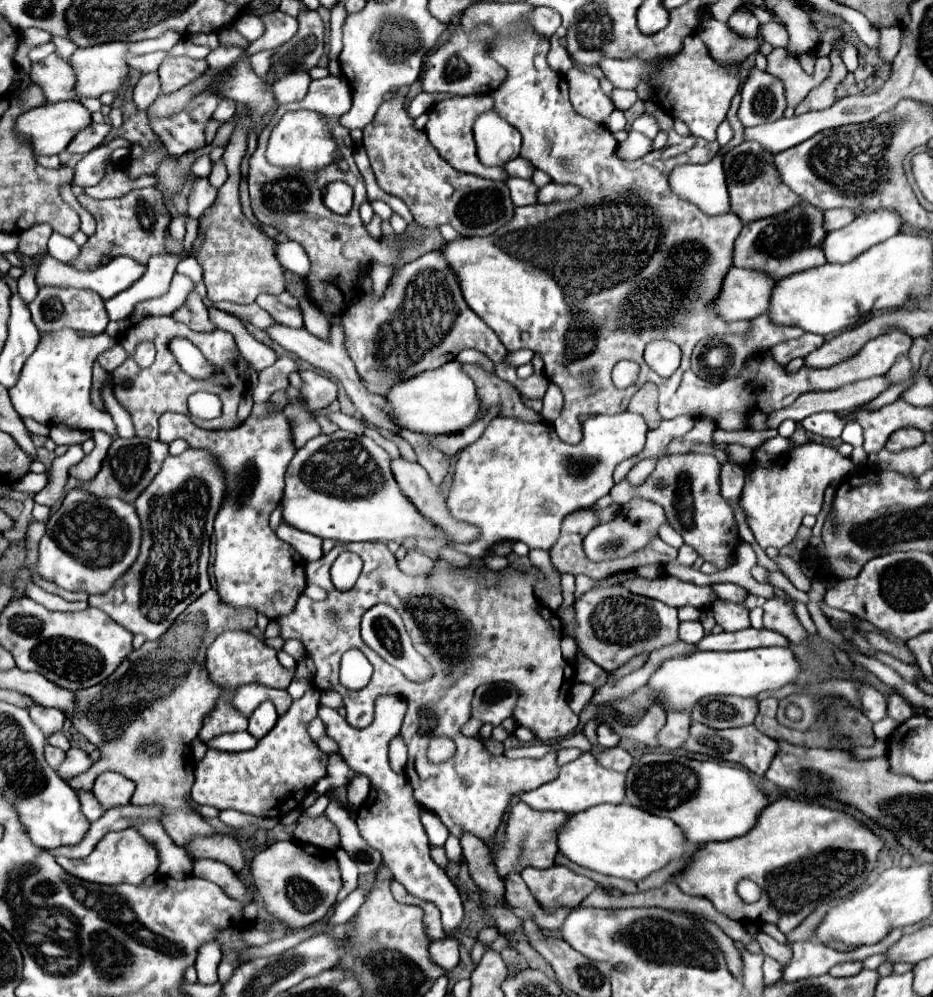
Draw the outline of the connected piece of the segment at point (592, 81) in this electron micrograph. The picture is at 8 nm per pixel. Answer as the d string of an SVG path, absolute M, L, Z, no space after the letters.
M573 66L567 72L567 82L569 82L569 96L571 96L573 108L581 116L587 116L597 124L605 124L609 114L615 110L615 106L603 94L599 80L591 74L585 74L581 68Z

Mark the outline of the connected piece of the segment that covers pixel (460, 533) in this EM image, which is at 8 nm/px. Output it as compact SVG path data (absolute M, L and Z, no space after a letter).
M395 458L391 462L391 468L395 472L395 480L399 484L399 488L403 488L403 494L419 508L419 512L423 512L423 516L431 518L439 528L443 528L449 536L455 536L457 542L475 542L479 538L479 528L475 528L473 524L467 524L467 522L461 522L461 520L455 520L447 508L447 492L443 490L443 484L433 484L427 470L417 464L417 462L407 462L405 458Z

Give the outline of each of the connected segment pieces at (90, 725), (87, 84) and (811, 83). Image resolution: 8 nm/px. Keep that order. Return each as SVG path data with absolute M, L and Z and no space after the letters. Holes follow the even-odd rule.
M215 590L205 592L179 616L179 620L173 622L173 626L155 642L145 642L139 650L133 650L119 668L103 682L77 690L71 710L71 722L73 726L101 752L101 758L85 772L69 780L69 786L75 790L91 790L93 780L107 770L119 772L125 778L135 782L135 794L131 798L131 804L163 804L165 808L171 808L171 816L163 820L163 828L169 834L169 838L185 848L193 838L197 836L213 836L215 830L209 826L201 816L197 816L189 804L185 802L185 796L189 794L193 786L193 768L195 758L191 756L191 742L197 738L197 732L203 724L203 716L209 714L215 708L215 702L219 698L219 688L209 682L209 674L205 668L205 656L207 648L213 644L213 640L219 636L219 632L225 630L253 630L255 628L255 616L257 612L253 608L235 608L229 604L223 604L219 600L219 594ZM143 738L157 738L161 740L161 754L149 752L149 748L141 746Z
M105 42L89 48L77 48L77 52L71 56L71 66L75 68L75 74L77 74L75 90L79 92L79 96L99 98L105 92L117 94L129 74L125 56L127 56L127 42Z
M775 48L767 56L767 62L769 62L767 72L783 80L785 92L787 92L787 104L793 106L793 108L799 102L803 102L805 96L813 88L817 88L829 76L829 72L831 72L829 58L817 58L815 74L805 74L805 70L797 62L797 58L791 56L785 48Z

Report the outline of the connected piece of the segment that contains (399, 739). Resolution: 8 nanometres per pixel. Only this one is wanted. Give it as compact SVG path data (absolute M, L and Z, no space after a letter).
M395 736L389 744L389 760L391 760L391 768L395 772L403 772L405 764L407 764L407 746L403 742L403 736Z

